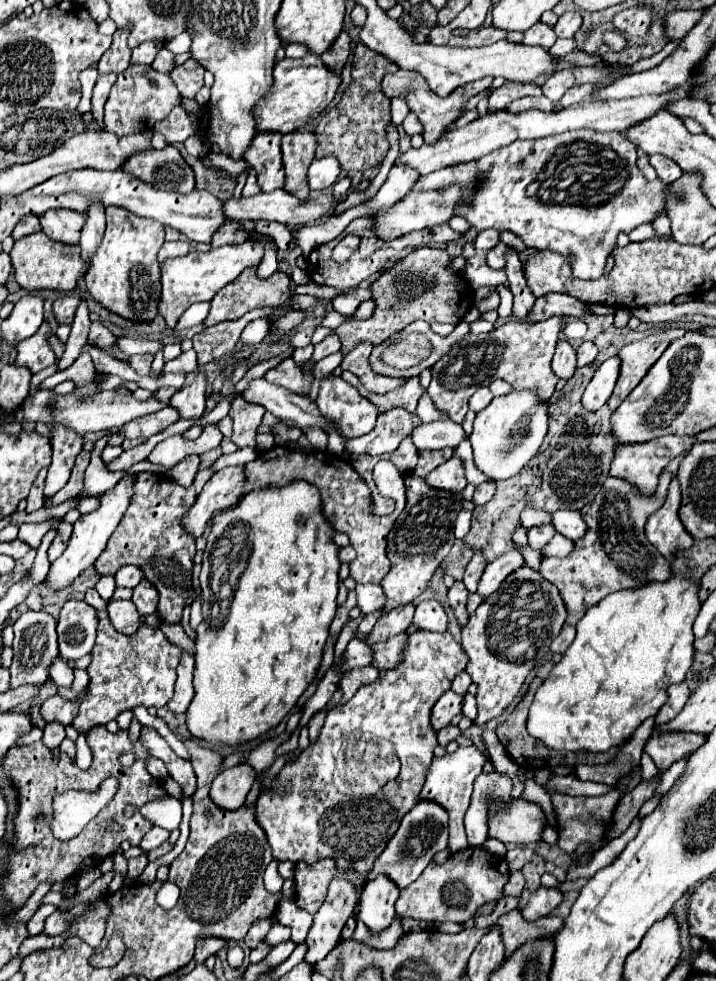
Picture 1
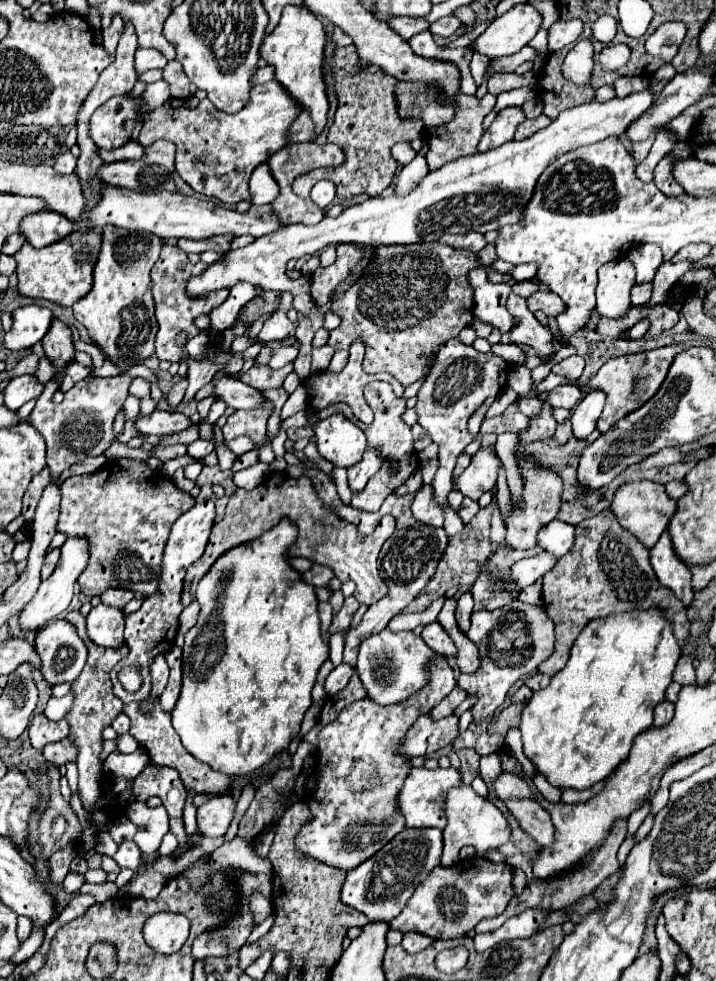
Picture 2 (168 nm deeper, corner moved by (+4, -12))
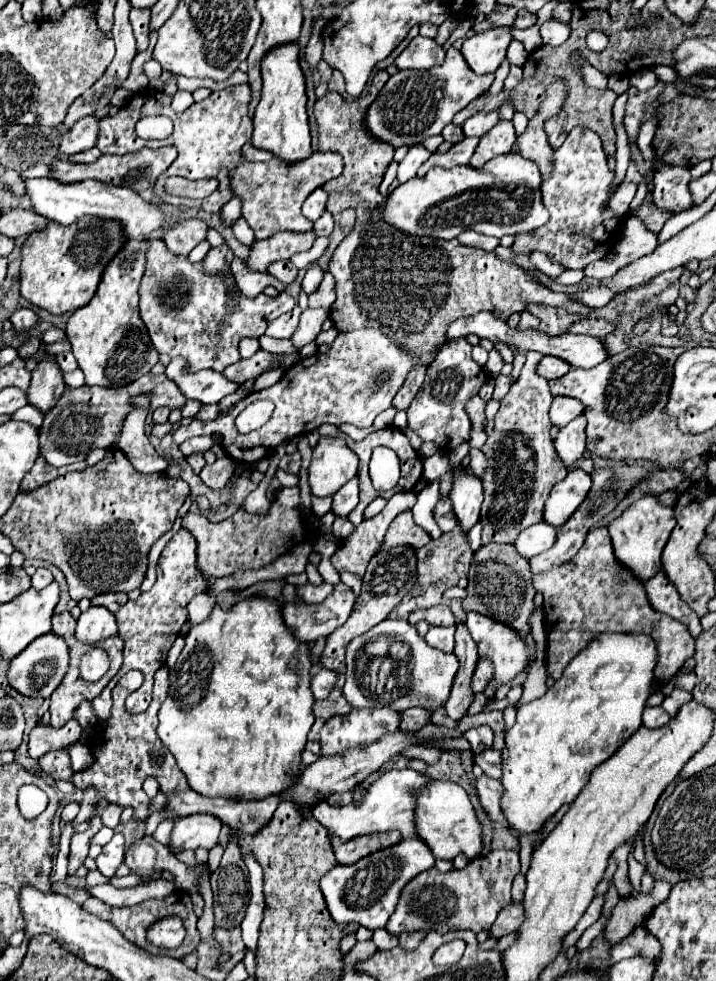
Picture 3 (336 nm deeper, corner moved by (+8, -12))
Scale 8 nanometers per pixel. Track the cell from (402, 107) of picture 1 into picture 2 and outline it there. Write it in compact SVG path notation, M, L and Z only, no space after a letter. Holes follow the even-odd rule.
M399 142L399 144L393 148L393 158L397 160L399 166L405 166L413 156L415 156L415 150L409 146L409 142Z

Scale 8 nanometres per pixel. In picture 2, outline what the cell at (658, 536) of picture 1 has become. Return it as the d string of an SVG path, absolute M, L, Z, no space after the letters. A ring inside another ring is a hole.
M669 534L661 536L657 546L653 546L649 554L651 554L651 566L661 586L669 588L685 604L685 608L689 608L693 604L691 570L673 554Z

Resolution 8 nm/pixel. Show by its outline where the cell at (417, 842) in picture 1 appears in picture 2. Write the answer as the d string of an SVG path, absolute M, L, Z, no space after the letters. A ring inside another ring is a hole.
M403 830L393 842L385 844L375 856L347 872L347 878L341 888L341 902L365 914L369 922L389 924L395 916L401 914L403 906L433 868L441 862L443 836L441 830Z

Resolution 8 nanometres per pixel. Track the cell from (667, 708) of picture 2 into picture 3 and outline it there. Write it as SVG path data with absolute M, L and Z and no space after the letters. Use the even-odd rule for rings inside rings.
M647 706L643 712L643 726L647 726L647 728L661 728L669 720L671 720L671 716L661 706L655 706L655 708Z

